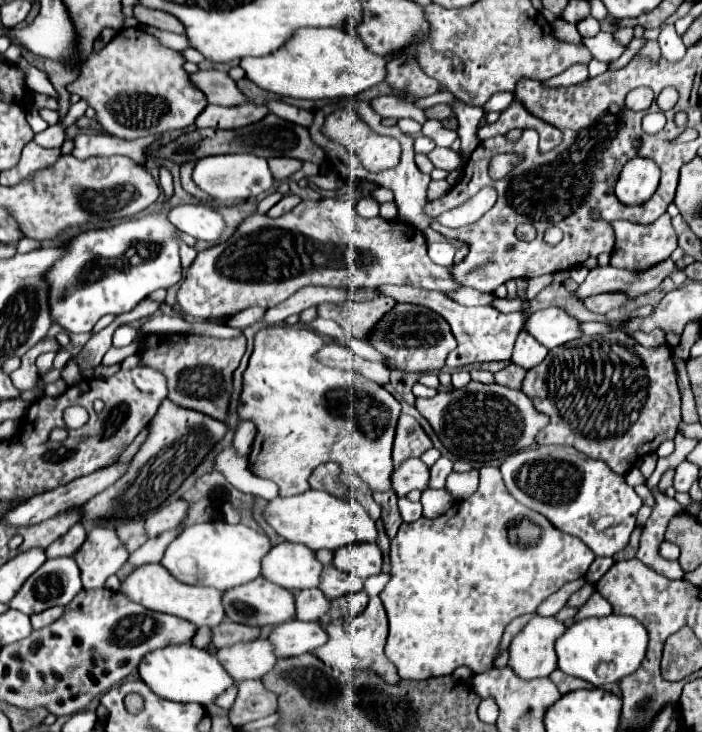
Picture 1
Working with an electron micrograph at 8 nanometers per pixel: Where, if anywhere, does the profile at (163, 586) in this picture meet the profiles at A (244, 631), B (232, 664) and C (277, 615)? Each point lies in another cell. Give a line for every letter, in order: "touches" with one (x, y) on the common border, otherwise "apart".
A: touches (219, 623)
B: apart
C: touches (222, 605)

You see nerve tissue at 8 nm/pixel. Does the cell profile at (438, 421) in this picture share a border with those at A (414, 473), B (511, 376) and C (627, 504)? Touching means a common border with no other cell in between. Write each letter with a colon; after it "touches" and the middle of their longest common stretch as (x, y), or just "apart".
A: apart
B: touches (506, 386)
C: touches (519, 451)

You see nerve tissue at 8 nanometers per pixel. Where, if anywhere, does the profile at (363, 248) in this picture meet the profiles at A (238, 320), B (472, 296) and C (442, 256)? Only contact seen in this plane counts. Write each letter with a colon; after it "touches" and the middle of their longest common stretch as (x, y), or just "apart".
A: touches (247, 307)
B: touches (452, 290)
C: touches (432, 260)

